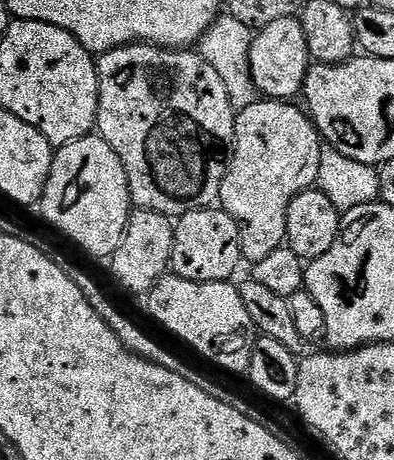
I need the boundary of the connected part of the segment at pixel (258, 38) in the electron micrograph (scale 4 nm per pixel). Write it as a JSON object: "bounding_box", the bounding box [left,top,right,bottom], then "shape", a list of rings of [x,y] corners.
{"bounding_box":[250,16,309,101],"shape":[[[296,16],[278,18],[278,22],[270,22],[253,35],[250,46],[250,74],[252,84],[261,97],[286,101],[299,97],[303,93],[309,67],[306,30]]]}

